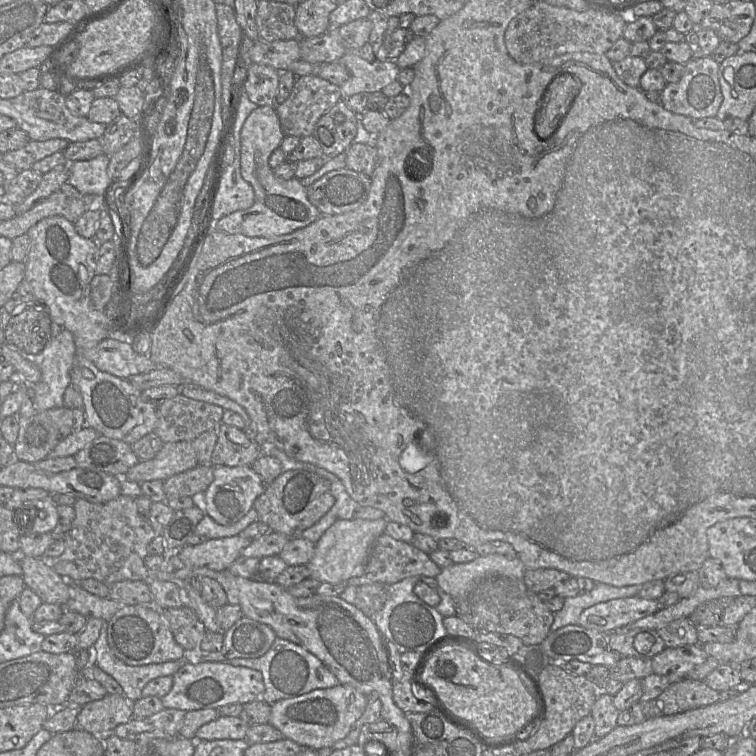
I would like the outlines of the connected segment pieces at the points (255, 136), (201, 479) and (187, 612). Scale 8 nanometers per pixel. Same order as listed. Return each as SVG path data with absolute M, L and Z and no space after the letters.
M258 106L246 118L240 131L240 173L252 186L255 201L250 208L235 211L219 219L217 230L247 237L272 238L306 227L321 216L318 209L308 200L307 187L304 187L299 179L277 179L268 164L271 153L279 148L283 138L274 106Z
M197 465L164 480L166 498L192 497L197 493L205 493L213 480L213 466Z
M189 607L168 608L162 611L176 642L186 652L199 648L206 628L197 614Z

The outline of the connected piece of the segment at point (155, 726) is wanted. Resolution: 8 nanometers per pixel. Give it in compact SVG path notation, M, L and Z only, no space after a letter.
M164 708L150 717L132 719L118 725L114 734L119 738L135 742L156 738L173 739L180 733L186 712L180 709Z

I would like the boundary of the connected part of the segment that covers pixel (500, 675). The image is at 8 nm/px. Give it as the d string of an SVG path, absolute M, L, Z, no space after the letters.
M445 645L436 650L429 657L422 678L437 692L450 713L471 724L482 737L490 741L502 741L515 736L537 714L533 687L520 671L510 666L489 663L459 645Z

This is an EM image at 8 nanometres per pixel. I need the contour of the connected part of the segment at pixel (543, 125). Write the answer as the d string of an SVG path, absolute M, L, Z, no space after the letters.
M558 73L550 80L535 115L535 133L540 138L552 136L562 112L579 90L580 79L571 73Z

